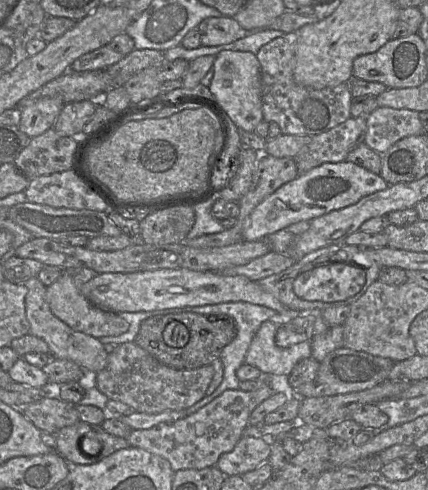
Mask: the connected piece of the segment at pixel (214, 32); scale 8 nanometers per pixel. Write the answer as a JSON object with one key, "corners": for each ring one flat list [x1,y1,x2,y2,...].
{"corners":[[231,16,210,17,202,20,197,27,202,46,231,44,250,34]]}

